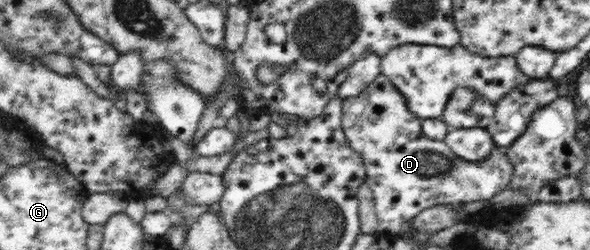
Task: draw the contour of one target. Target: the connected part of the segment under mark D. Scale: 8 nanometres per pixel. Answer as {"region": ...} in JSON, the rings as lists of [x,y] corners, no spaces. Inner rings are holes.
{"region":[[[382,74],[360,94],[342,100],[340,123],[343,124],[344,135],[351,147],[363,157],[364,170],[367,172],[365,183],[370,187],[375,200],[378,221],[376,232],[397,234],[400,220],[412,222],[417,213],[433,205],[490,200],[508,187],[512,172],[515,171],[503,148],[493,149],[488,157],[478,162],[465,161],[457,157],[445,141],[427,138],[423,134],[421,119],[409,111],[401,92]]]}

